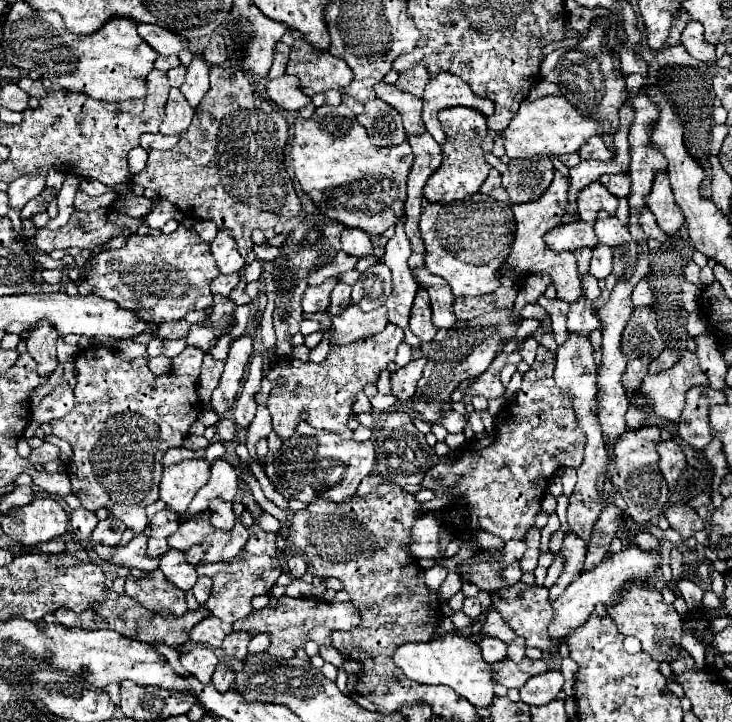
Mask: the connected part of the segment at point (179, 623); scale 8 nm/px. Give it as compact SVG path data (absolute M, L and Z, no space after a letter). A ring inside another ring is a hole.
M109 589L109 593L105 593L105 601L101 605L89 605L89 609L85 613L73 613L71 609L57 609L57 621L67 625L67 627L79 627L79 629L111 629L117 631L123 637L129 637L133 641L141 641L141 643L163 643L167 647L179 649L189 641L189 633L193 629L193 625L201 619L205 619L209 615L209 611L205 607L197 609L197 611L187 611L185 617L173 617L171 613L149 613L147 609L143 609L139 603L135 603L131 597L127 595L117 595L113 589Z

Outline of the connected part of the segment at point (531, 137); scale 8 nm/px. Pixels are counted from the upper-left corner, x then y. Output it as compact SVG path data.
M545 97L537 101L523 101L517 115L509 123L505 131L501 131L499 137L503 137L507 157L525 157L533 159L539 155L563 155L563 153L575 153L585 145L585 141L593 135L609 133L609 121L599 121L593 117L581 115L565 97Z

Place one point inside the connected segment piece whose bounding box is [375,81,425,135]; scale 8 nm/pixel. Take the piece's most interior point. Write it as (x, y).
(410, 107)

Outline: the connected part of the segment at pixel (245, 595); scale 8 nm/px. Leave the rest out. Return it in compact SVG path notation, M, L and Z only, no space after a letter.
M257 525L249 527L249 541L243 547L245 559L241 563L229 565L227 567L229 573L216 573L212 577L212 591L205 606L215 617L219 617L221 621L227 621L227 623L235 623L253 611L253 607L251 607L253 597L267 595L271 591L273 583L281 575L281 563L277 559L275 537L277 537L275 533L267 533Z

